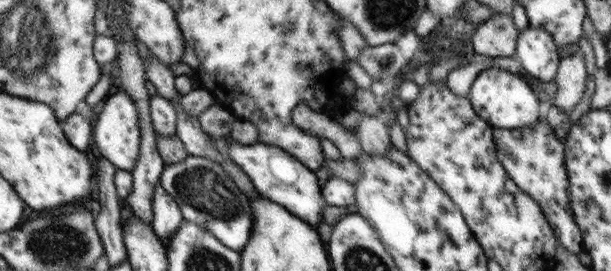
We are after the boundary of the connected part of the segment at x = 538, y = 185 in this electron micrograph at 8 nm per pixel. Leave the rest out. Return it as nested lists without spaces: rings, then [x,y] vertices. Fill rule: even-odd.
[[[546,119],[528,127],[497,129],[493,132],[497,156],[510,179],[541,207],[555,238],[564,249],[578,255],[583,251],[583,233],[574,219],[569,198],[569,177],[566,169],[565,142],[554,134]]]

